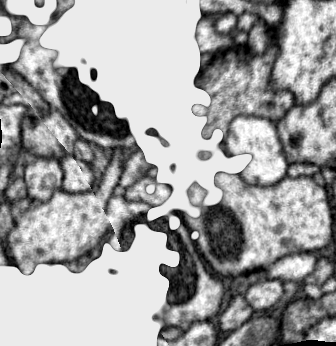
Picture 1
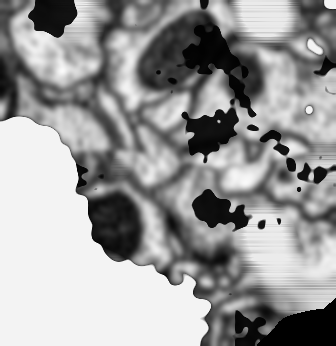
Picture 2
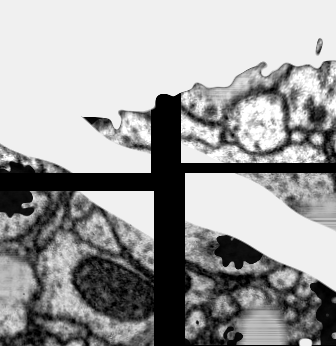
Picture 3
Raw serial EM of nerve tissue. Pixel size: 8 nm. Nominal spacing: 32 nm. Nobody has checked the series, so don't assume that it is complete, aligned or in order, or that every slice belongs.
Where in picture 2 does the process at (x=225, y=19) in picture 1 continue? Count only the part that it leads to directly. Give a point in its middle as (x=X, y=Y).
(x=207, y=281)

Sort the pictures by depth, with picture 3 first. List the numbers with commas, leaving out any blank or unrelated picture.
3, 2, 1

